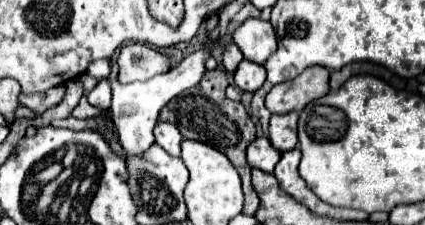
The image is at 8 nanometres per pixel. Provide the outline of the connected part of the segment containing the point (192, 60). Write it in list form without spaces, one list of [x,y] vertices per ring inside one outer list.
[[[207,39],[205,49],[189,53],[175,69],[171,69],[169,73],[161,73],[149,81],[143,83],[119,83],[117,79],[109,79],[111,89],[113,89],[113,103],[111,103],[111,111],[113,111],[113,123],[115,123],[115,131],[117,131],[117,139],[119,145],[123,149],[125,155],[141,155],[145,153],[153,143],[153,127],[159,121],[159,113],[161,109],[179,93],[195,87],[203,73],[205,73],[205,59],[209,57],[209,45],[213,43],[213,39]]]

